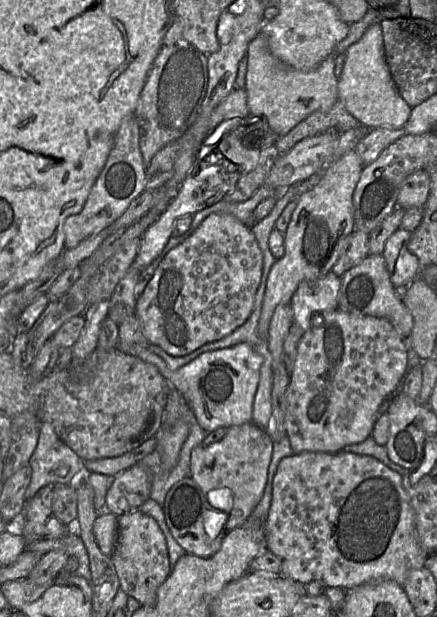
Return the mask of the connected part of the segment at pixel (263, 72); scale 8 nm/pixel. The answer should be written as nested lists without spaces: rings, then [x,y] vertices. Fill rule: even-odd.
[[[260,33],[250,42],[244,58],[248,59],[245,91],[249,115],[263,117],[278,137],[289,133],[311,114],[328,111],[338,101],[334,56],[327,57],[309,71],[297,70],[276,58],[266,35]]]

